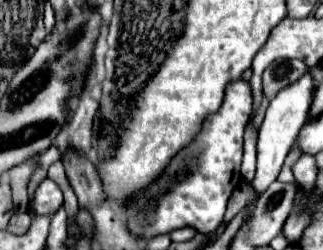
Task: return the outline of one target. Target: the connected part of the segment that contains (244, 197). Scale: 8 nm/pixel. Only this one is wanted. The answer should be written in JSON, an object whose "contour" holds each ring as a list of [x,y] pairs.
{"contour":[[[248,183],[241,184],[233,190],[231,198],[229,198],[229,204],[227,204],[227,212],[223,216],[223,224],[227,224],[229,220],[233,220],[233,216],[237,216],[237,212],[241,212],[241,208],[244,208],[247,203],[255,199],[255,191]]]}

